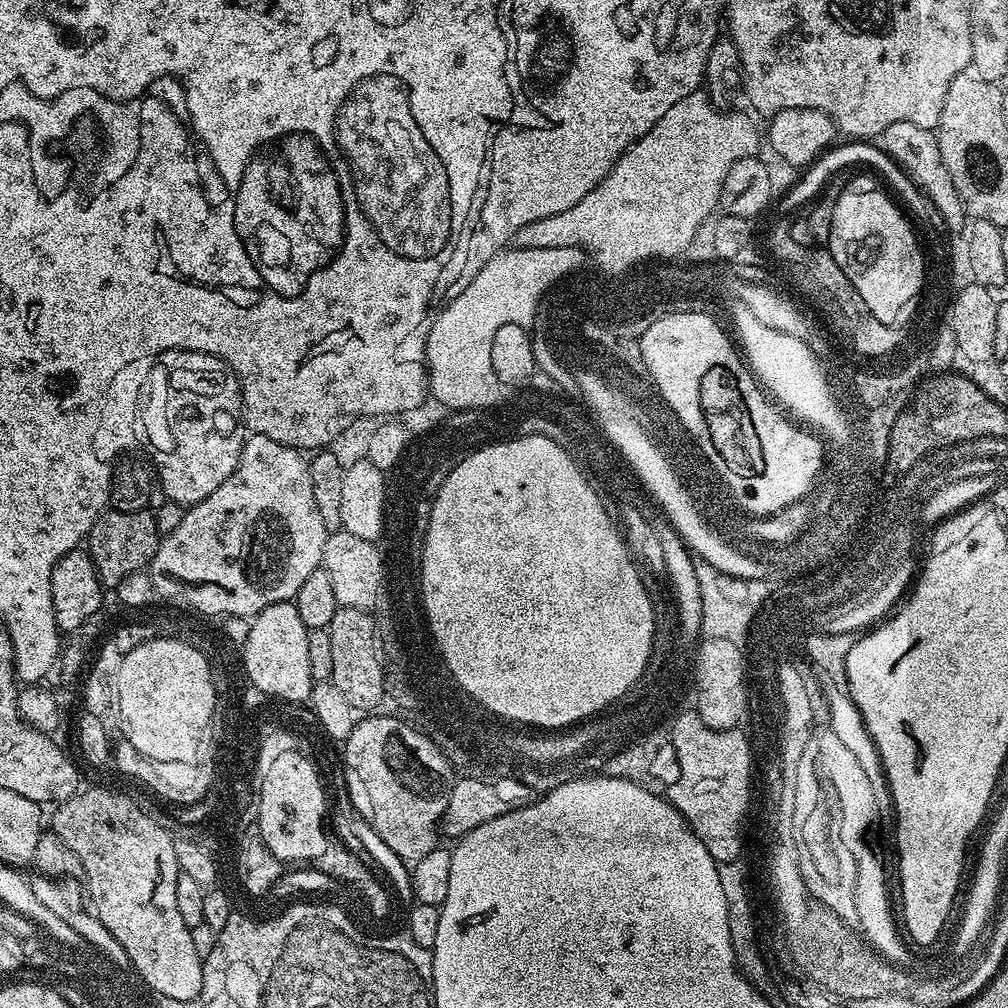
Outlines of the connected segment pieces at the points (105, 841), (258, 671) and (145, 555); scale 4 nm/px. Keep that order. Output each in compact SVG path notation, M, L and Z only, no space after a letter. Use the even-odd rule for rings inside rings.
M92 788L81 791L79 794L67 800L66 808L60 808L58 814L51 819L51 831L60 829L62 842L68 841L68 844L80 853L81 860L88 866L87 877L89 882L86 885L86 891L92 895L91 911L94 913L100 924L114 936L122 946L125 957L130 955L130 950L146 950L146 960L166 960L166 966L172 966L172 974L180 980L180 1000L194 1000L200 995L202 990L202 970L204 969L202 959L194 950L193 939L191 938L191 928L182 922L182 914L178 914L178 874L182 871L182 861L175 857L174 846L172 845L173 837L168 834L167 830L159 824L152 816L147 816L134 801L128 796L119 796L116 792L107 792L104 788Z
M285 602L266 606L256 615L251 624L252 629L249 630L244 642L248 650L248 668L252 674L254 685L259 685L263 691L273 696L280 693L280 697L286 702L292 702L292 700L307 701L314 683L310 674L310 657L306 651L306 642L310 630L302 622L302 618L298 618L295 603Z
M143 507L112 511L105 510L86 537L86 551L95 562L101 585L106 588L115 588L130 574L147 569L162 539L151 511L144 512Z

